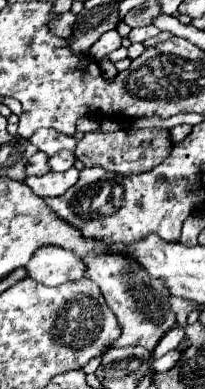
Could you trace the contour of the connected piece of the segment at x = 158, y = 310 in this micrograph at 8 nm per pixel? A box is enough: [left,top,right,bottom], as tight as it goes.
[82,254,176,350]

